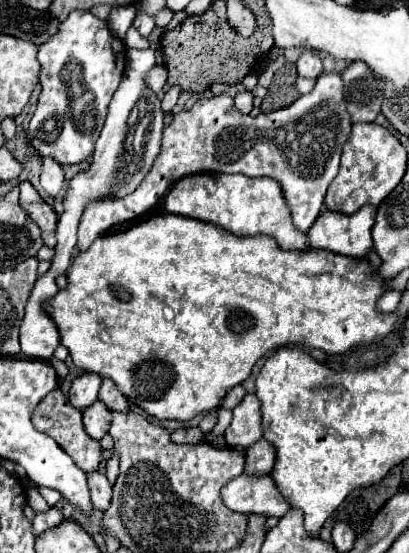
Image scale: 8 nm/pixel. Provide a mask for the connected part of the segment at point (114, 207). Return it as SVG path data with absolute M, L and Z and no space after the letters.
M338 71L320 75L316 87L292 105L256 117L238 111L230 95L198 99L192 109L176 113L174 121L164 129L162 151L134 193L122 199L100 199L86 207L80 219L76 249L86 251L112 225L144 215L176 181L196 173L242 173L248 177L278 179L292 209L294 225L300 231L308 231L320 215L330 181L338 173L342 145L350 129L352 121L346 113L344 83Z

